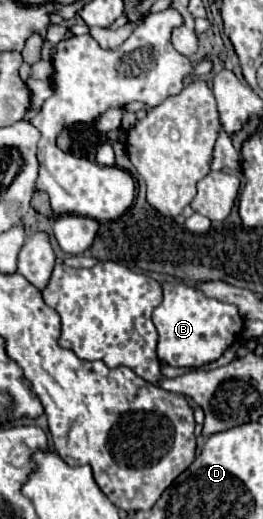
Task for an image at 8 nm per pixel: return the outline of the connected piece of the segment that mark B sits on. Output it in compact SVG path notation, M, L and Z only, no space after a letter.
M161 282L163 302L153 310L153 324L159 332L157 356L167 366L201 366L217 360L243 332L243 318L237 308L215 298L199 294L197 286L181 282Z

